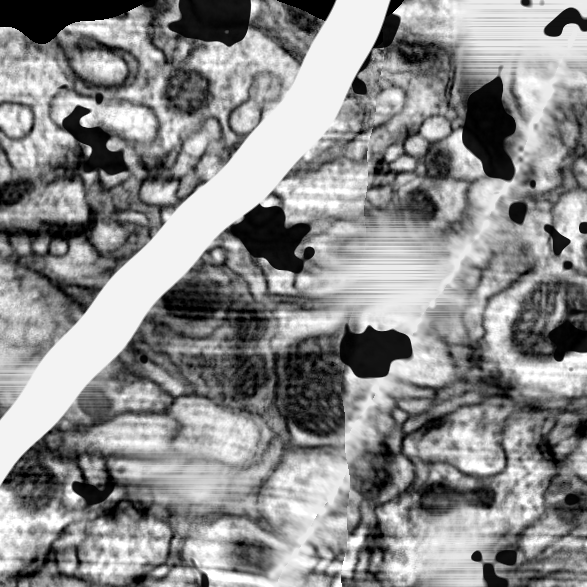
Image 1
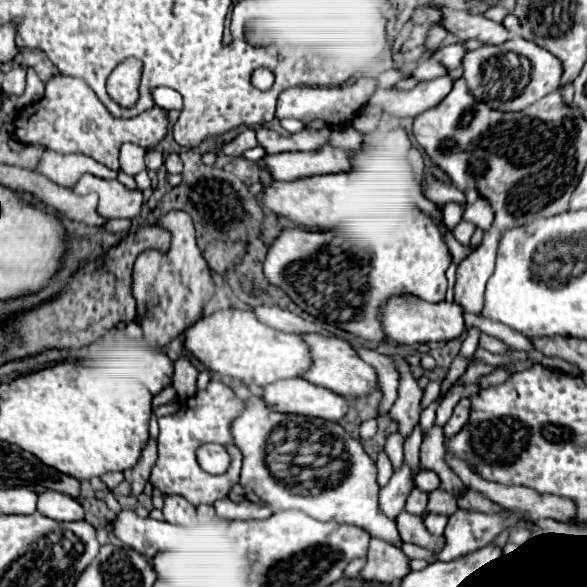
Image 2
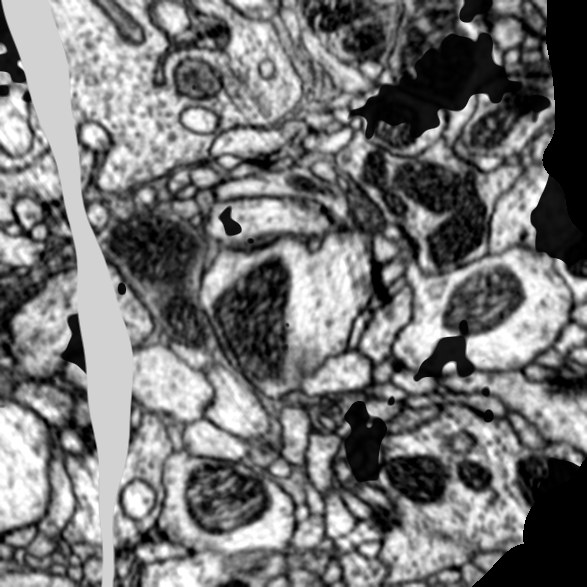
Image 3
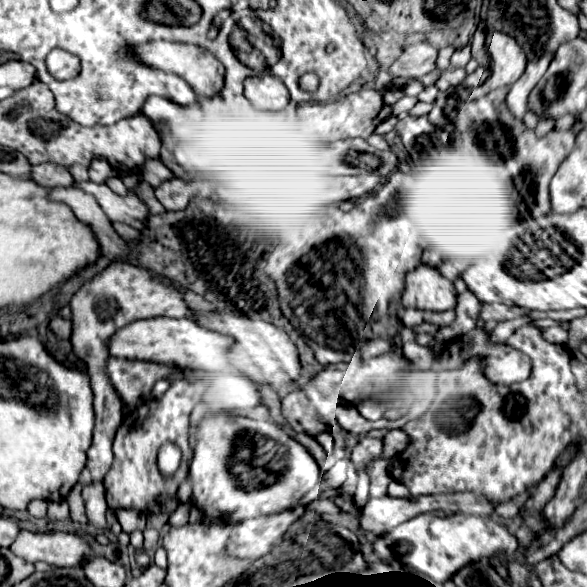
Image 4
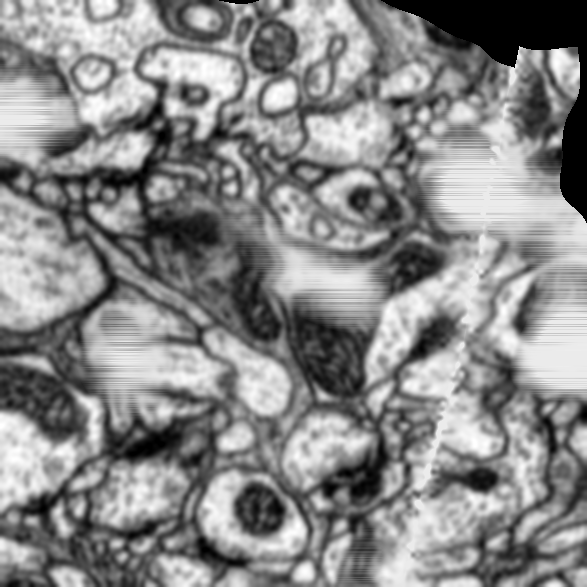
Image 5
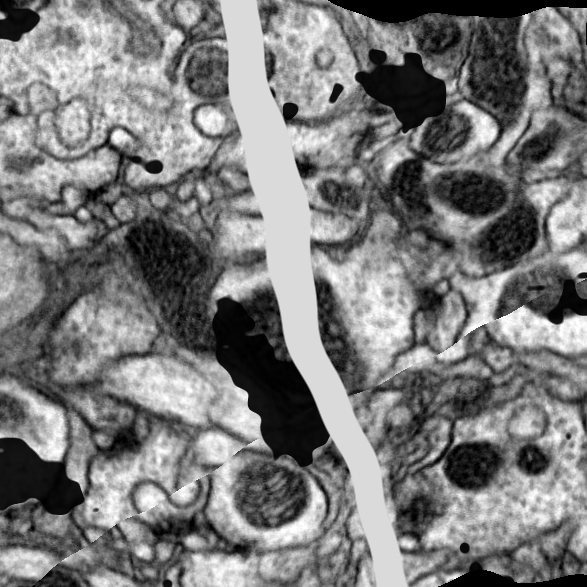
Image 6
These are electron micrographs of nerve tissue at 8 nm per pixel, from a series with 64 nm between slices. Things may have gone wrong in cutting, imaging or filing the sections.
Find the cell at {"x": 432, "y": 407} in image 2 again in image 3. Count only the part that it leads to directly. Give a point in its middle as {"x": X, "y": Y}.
{"x": 343, "y": 470}

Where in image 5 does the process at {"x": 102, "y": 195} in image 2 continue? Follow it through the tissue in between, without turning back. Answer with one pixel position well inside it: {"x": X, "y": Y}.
{"x": 125, "y": 217}

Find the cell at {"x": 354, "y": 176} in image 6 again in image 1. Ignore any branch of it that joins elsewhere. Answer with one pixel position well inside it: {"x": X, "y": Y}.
{"x": 379, "y": 196}

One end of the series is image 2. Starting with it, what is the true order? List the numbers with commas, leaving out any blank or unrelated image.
2, 3, 6, 4, 5, 1

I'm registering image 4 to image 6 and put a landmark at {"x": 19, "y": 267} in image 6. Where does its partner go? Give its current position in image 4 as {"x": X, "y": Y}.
{"x": 51, "y": 225}

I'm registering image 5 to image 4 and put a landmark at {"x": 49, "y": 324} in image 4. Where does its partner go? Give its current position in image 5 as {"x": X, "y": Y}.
{"x": 65, "y": 343}

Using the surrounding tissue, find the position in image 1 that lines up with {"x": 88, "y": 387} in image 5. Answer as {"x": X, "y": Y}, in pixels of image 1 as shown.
{"x": 62, "y": 455}

